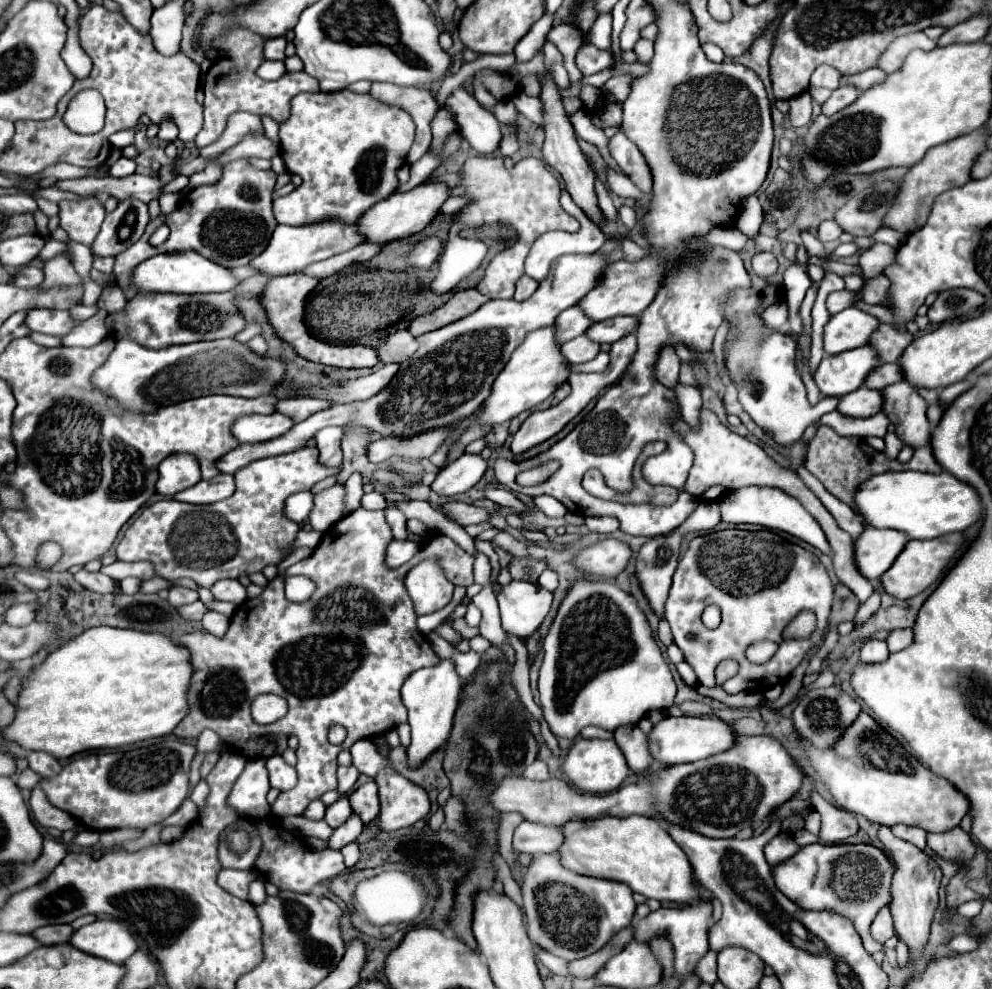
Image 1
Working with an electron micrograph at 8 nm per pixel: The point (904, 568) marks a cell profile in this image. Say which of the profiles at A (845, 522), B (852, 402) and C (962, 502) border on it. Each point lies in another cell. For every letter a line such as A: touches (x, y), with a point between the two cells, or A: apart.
A: apart
B: apart
C: touches (935, 537)

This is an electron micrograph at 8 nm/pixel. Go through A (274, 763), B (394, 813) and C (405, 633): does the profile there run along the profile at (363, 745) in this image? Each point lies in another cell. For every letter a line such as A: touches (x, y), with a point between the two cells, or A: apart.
A: apart
B: touches (382, 770)
C: touches (358, 740)

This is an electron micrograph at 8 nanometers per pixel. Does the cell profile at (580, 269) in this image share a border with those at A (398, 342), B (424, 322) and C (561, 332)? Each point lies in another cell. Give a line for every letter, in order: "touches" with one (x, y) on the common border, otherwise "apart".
A: touches (413, 351)
B: touches (453, 321)
C: touches (561, 312)

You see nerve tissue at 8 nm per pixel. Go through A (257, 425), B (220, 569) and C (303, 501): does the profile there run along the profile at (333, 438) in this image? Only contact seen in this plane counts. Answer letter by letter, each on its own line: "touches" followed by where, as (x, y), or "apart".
A: apart
B: touches (321, 461)
C: apart

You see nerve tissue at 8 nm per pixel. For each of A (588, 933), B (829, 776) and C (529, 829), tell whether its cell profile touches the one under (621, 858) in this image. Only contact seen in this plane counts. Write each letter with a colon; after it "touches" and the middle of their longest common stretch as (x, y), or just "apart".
A: touches (593, 876)
B: apart
C: touches (563, 839)

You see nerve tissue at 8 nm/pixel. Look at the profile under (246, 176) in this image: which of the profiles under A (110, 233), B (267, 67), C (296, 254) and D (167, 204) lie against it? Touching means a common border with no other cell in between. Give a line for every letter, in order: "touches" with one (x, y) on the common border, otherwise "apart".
A: touches (135, 241)
B: apart
C: touches (266, 245)
D: touches (175, 209)

